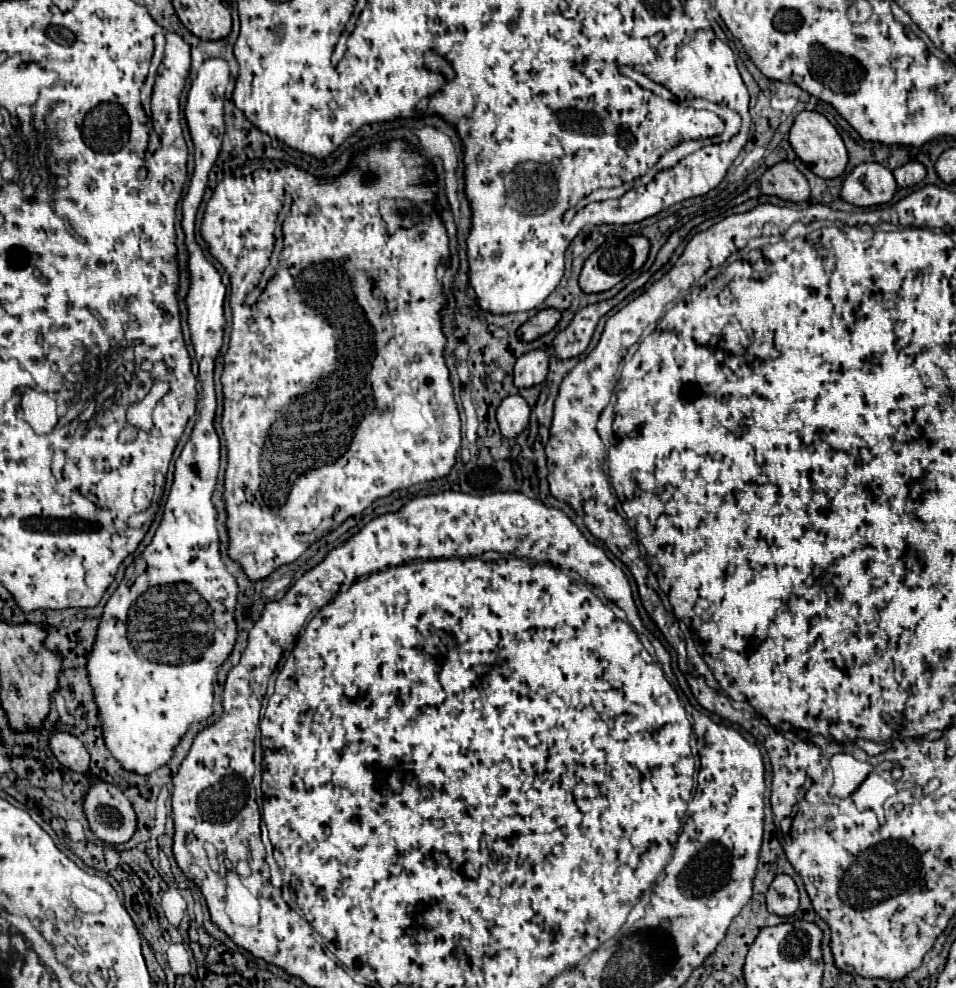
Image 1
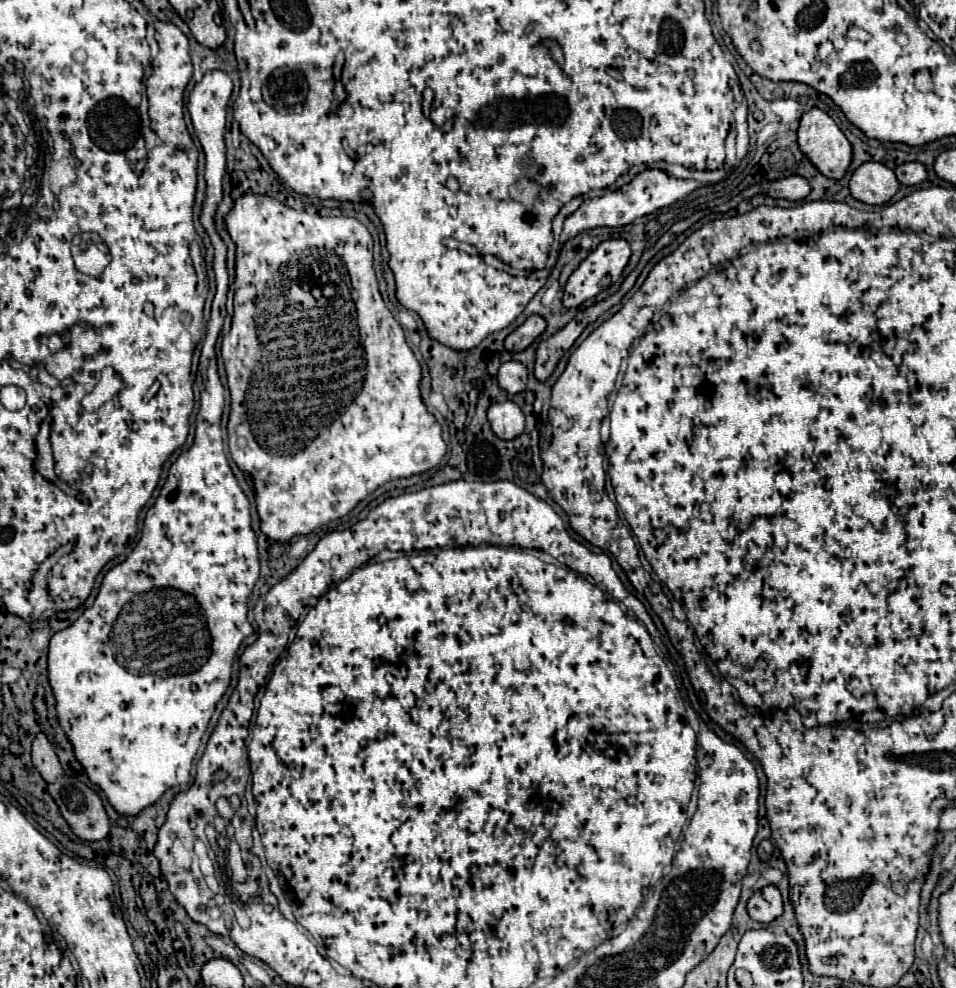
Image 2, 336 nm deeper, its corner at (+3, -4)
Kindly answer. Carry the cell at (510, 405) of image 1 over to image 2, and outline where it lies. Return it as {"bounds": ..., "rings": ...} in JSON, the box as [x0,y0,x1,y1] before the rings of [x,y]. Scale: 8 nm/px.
{"bounds":[488,402,524,440],"rings":[[[496,402],[488,408],[488,420],[494,434],[502,440],[512,440],[524,432],[524,414],[514,402]]]}

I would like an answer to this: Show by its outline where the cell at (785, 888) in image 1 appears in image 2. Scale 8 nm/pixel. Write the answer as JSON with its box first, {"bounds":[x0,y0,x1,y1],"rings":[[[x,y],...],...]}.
{"bounds":[746,886,782,922],"rings":[[[764,886],[756,890],[748,904],[746,912],[756,922],[772,922],[782,914],[782,896],[776,886]]]}

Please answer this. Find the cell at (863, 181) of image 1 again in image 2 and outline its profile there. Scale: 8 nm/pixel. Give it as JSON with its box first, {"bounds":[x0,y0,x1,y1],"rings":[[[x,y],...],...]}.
{"bounds":[850,162,900,204],"rings":[[[866,162],[852,174],[850,192],[864,204],[886,204],[898,192],[900,182],[894,172],[880,162]]]}

